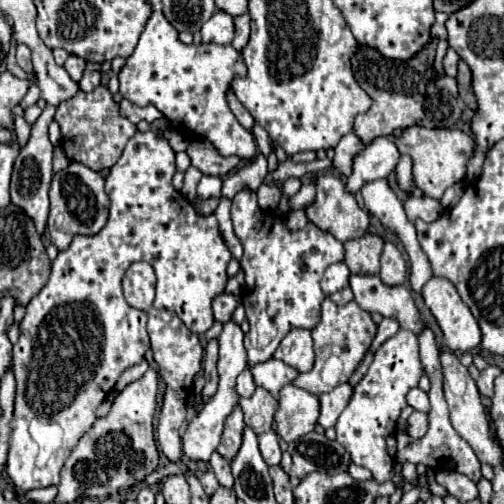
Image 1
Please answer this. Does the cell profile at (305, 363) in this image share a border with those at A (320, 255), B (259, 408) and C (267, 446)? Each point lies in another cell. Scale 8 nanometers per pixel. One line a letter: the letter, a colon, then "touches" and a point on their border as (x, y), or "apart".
A: touches (286, 334)
B: apart
C: apart

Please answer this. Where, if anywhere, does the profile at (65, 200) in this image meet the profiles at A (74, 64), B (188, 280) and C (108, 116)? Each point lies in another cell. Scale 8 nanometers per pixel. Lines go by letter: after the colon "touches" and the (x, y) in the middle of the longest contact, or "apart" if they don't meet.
A: apart
B: touches (101, 227)
C: touches (86, 166)

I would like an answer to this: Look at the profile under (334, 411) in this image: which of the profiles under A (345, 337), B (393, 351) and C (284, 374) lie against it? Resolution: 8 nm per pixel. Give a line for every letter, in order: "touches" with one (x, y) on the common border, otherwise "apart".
A: touches (332, 388)
B: touches (344, 408)
C: apart

